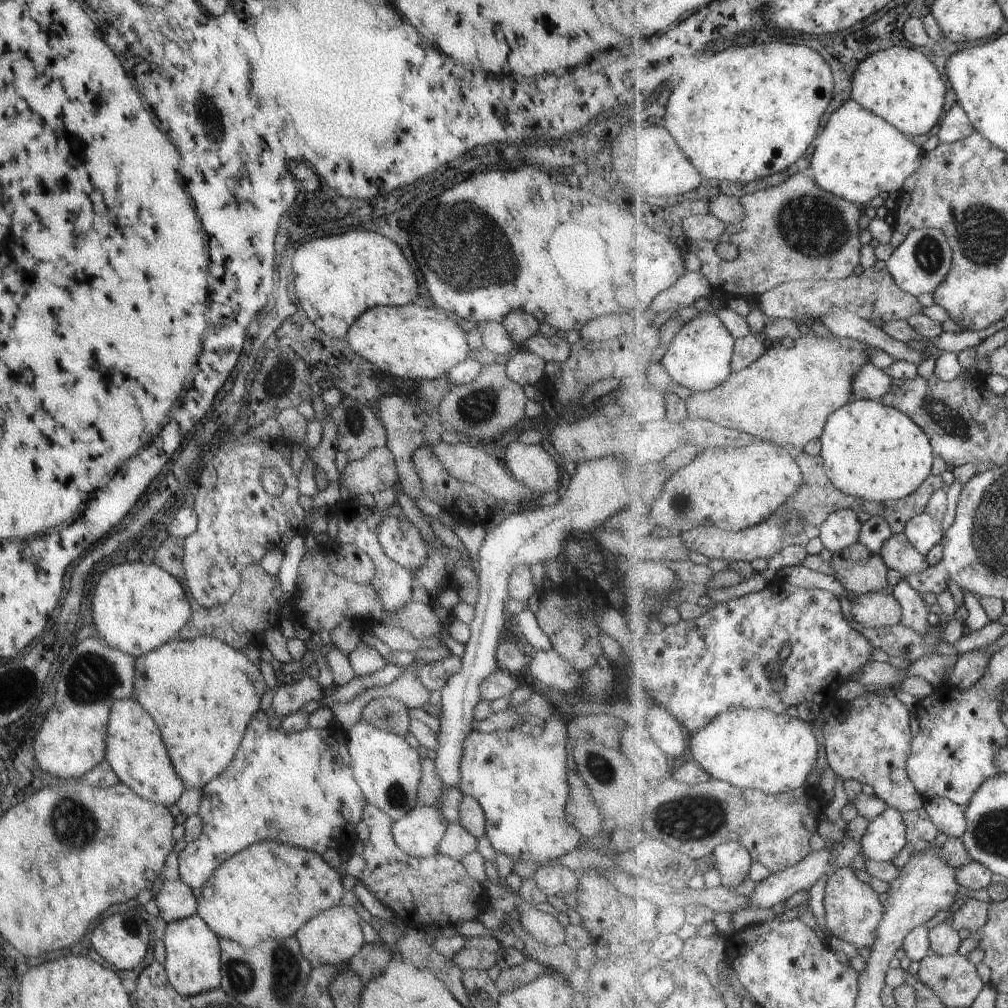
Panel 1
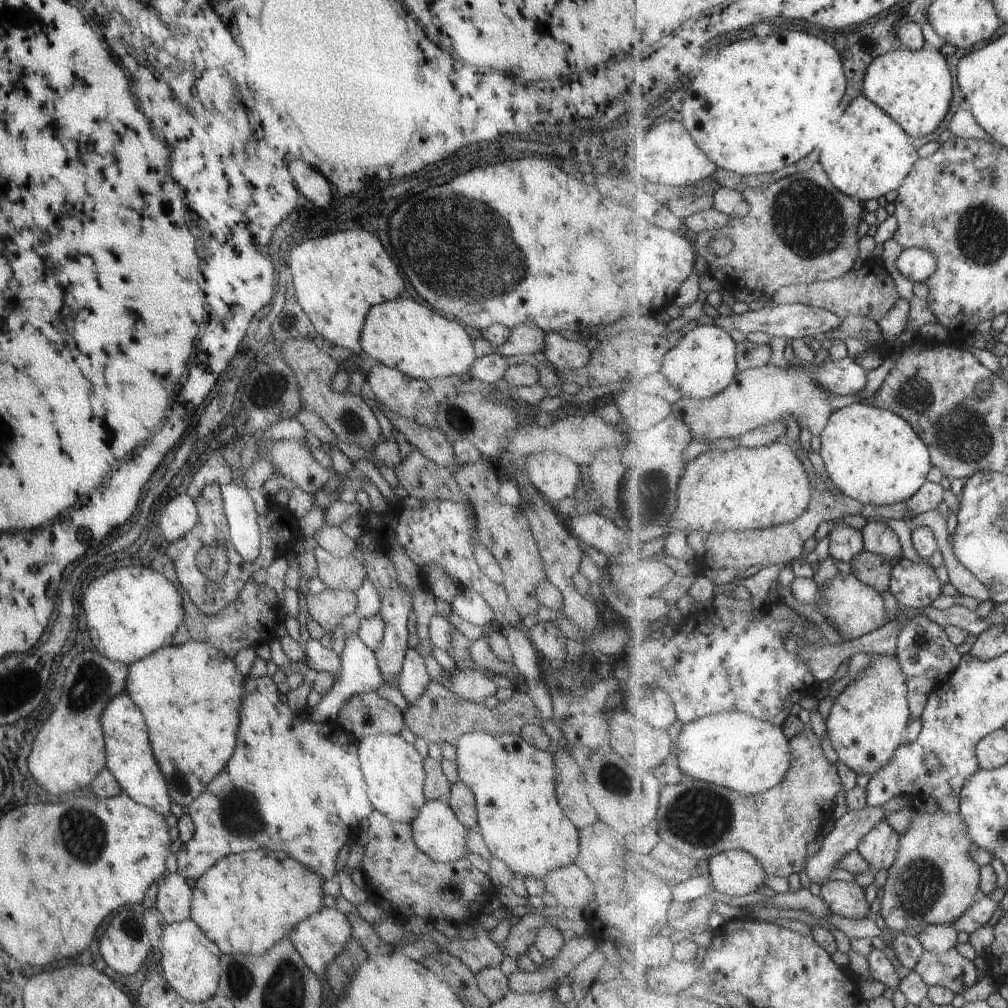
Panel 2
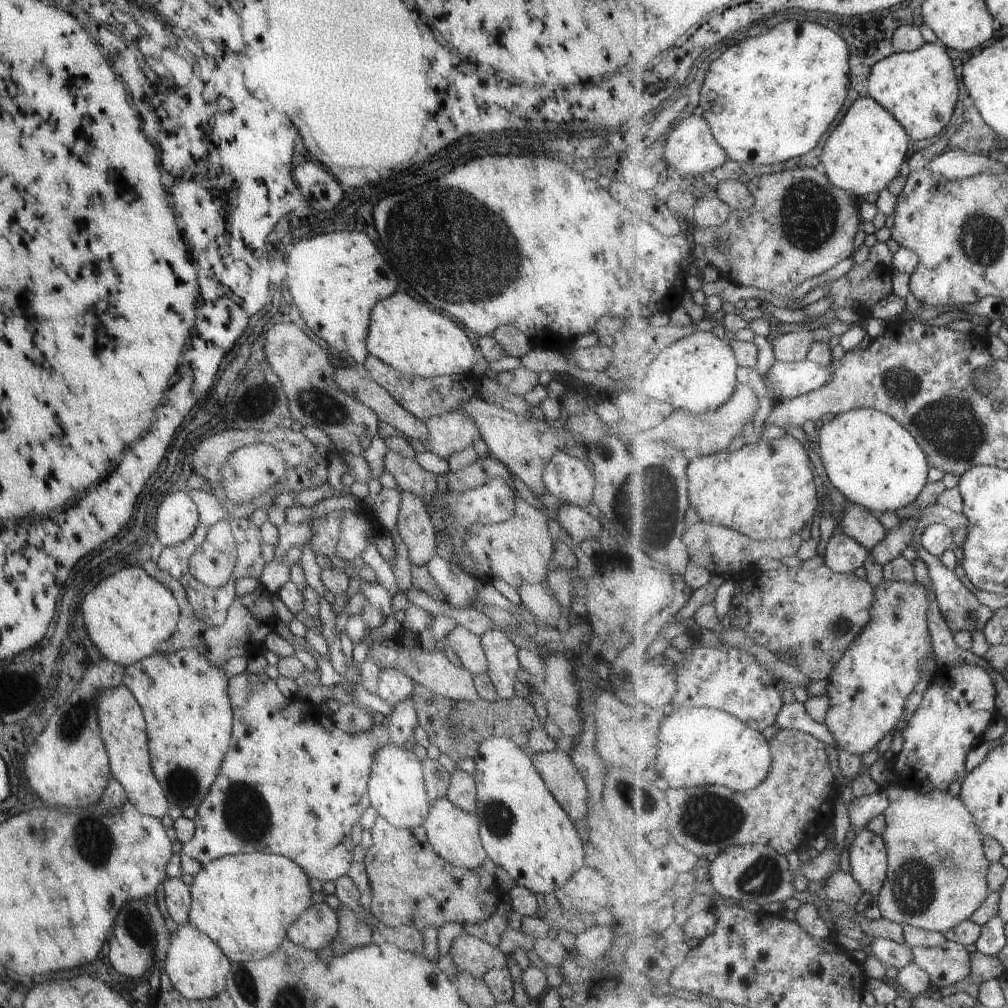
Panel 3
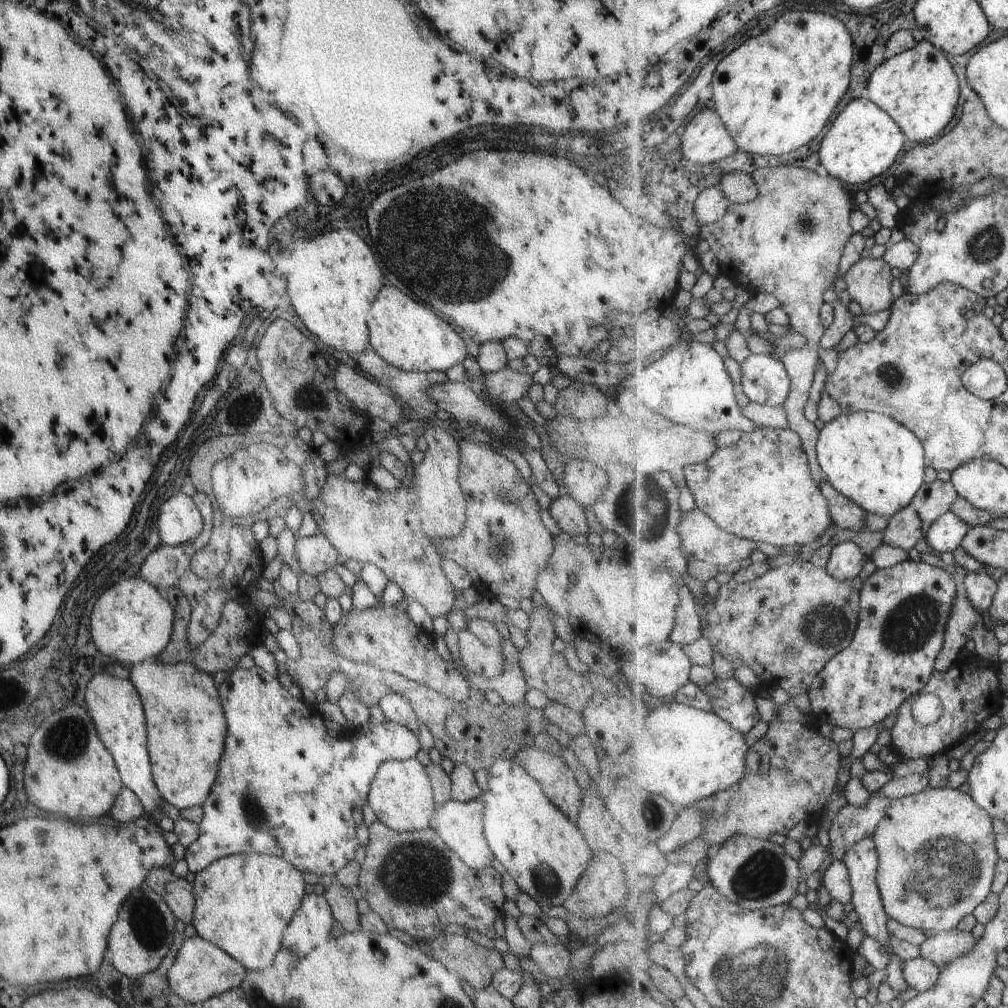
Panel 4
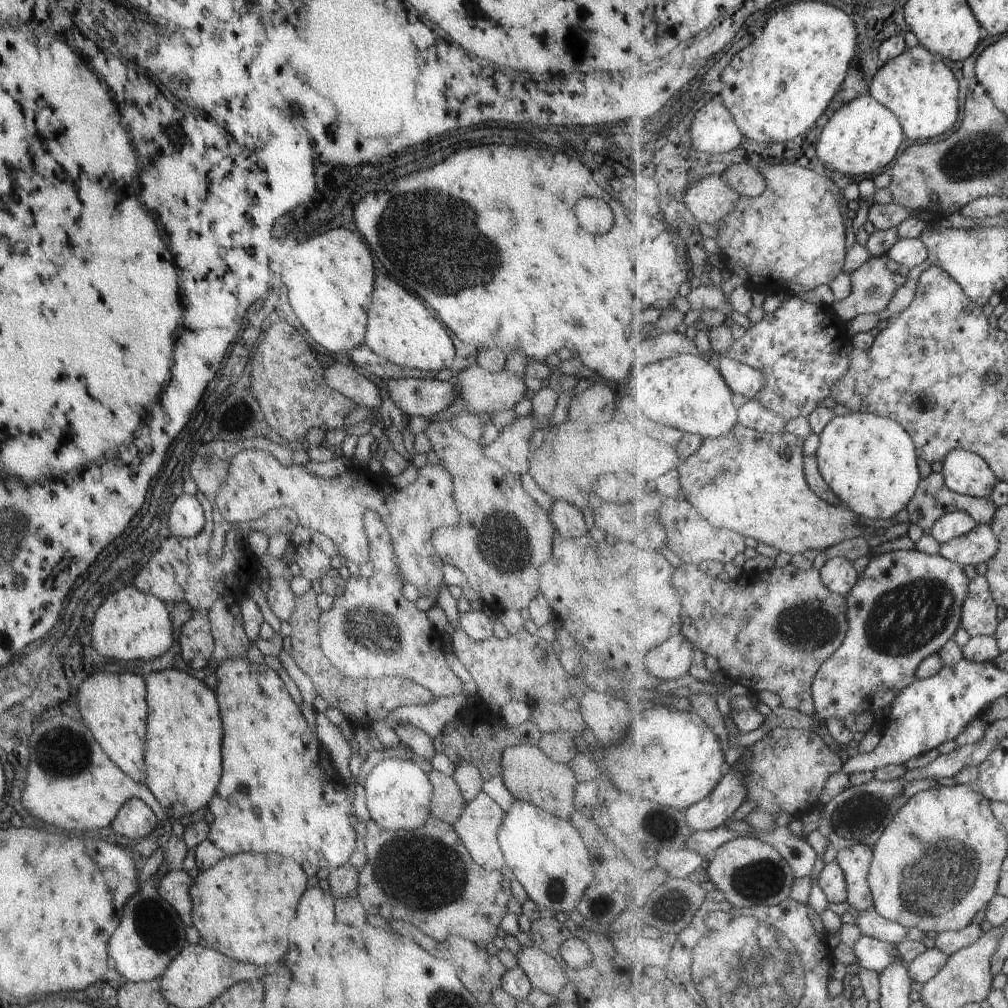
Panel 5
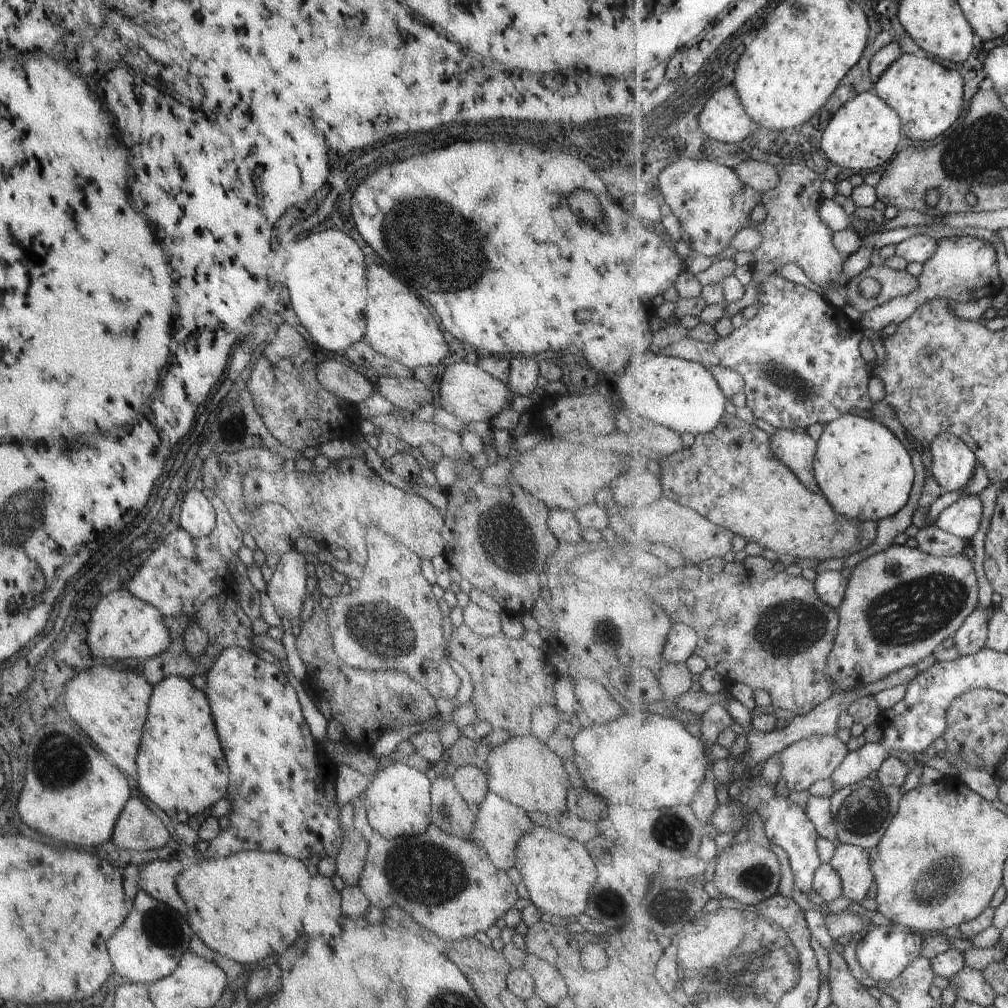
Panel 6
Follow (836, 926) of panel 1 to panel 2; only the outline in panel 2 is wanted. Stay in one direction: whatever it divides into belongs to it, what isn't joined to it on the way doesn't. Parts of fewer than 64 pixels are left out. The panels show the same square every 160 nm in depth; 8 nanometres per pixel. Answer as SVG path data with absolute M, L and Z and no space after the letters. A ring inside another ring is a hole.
M827 881L819 894L834 910L834 914L859 919L872 918L865 889L854 881Z

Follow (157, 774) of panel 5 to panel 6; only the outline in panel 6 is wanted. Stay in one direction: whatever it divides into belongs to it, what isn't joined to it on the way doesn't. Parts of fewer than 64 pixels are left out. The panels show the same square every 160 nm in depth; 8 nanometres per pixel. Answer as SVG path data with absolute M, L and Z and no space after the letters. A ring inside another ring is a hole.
M167 676L152 686L146 720L135 756L135 780L145 801L170 824L187 823L189 816L205 813L225 796L227 764L215 736L209 704L205 694L197 690L189 679Z

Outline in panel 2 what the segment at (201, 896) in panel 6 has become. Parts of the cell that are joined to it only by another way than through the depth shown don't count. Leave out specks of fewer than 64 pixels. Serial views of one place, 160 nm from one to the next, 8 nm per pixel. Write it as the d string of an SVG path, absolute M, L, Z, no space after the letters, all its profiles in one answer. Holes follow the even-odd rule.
M252 850L224 856L216 860L194 880L188 918L226 955L263 954L305 917L316 913L322 904L323 881L313 871L281 851Z

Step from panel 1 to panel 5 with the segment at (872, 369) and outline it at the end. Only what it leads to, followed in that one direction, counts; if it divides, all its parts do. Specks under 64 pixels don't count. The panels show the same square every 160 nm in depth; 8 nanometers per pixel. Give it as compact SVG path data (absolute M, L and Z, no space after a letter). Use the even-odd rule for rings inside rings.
M725 356L718 362L717 368L728 382L729 388L749 401L765 386L766 379L760 371L735 359Z

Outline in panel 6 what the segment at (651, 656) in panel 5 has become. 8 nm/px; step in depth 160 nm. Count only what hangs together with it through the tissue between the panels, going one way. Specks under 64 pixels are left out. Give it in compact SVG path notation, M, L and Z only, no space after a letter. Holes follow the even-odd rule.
M675 623L667 637L664 648L664 659L669 664L685 664L698 648L698 636L693 626L683 623Z

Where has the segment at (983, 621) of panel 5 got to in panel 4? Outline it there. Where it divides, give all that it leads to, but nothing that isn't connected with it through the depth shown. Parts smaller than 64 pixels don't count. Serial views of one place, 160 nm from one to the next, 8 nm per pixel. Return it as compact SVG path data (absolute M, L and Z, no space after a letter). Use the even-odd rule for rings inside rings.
M971 571L963 579L964 596L978 610L980 616L982 612L987 612L991 608L992 599L998 593L999 582L993 580L989 574L981 571Z

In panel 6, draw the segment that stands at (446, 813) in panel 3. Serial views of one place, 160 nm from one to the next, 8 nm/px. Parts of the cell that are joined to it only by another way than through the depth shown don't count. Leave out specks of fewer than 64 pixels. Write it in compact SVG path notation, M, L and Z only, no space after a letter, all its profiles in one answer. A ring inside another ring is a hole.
M488 791L476 807L471 824L473 826L469 832L469 839L481 848L481 852L492 866L497 870L507 871L513 867L513 848L517 845L517 840L531 828L532 822L521 808Z

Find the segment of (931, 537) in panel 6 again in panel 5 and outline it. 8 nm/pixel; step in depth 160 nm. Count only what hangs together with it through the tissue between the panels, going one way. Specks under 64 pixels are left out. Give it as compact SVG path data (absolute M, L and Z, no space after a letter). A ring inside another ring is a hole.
M989 522L978 524L969 534L946 543L939 543L938 554L961 566L986 563L999 548L999 539L994 535Z

